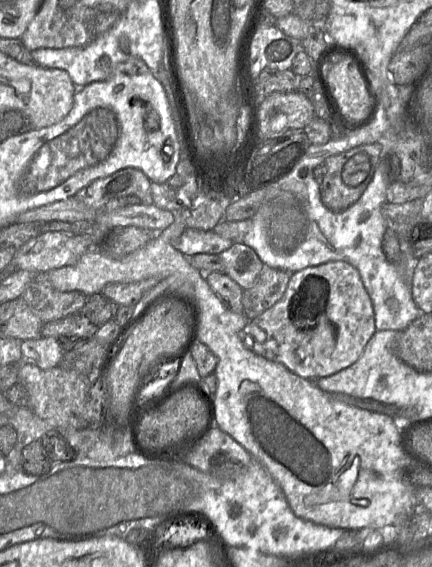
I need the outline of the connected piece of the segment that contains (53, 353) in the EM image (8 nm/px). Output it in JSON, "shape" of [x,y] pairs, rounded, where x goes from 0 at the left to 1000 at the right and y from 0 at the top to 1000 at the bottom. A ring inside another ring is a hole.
{"shape":[[[90,594],[49,603],[53,637],[83,644],[97,653],[137,646],[146,616],[123,594]]]}

